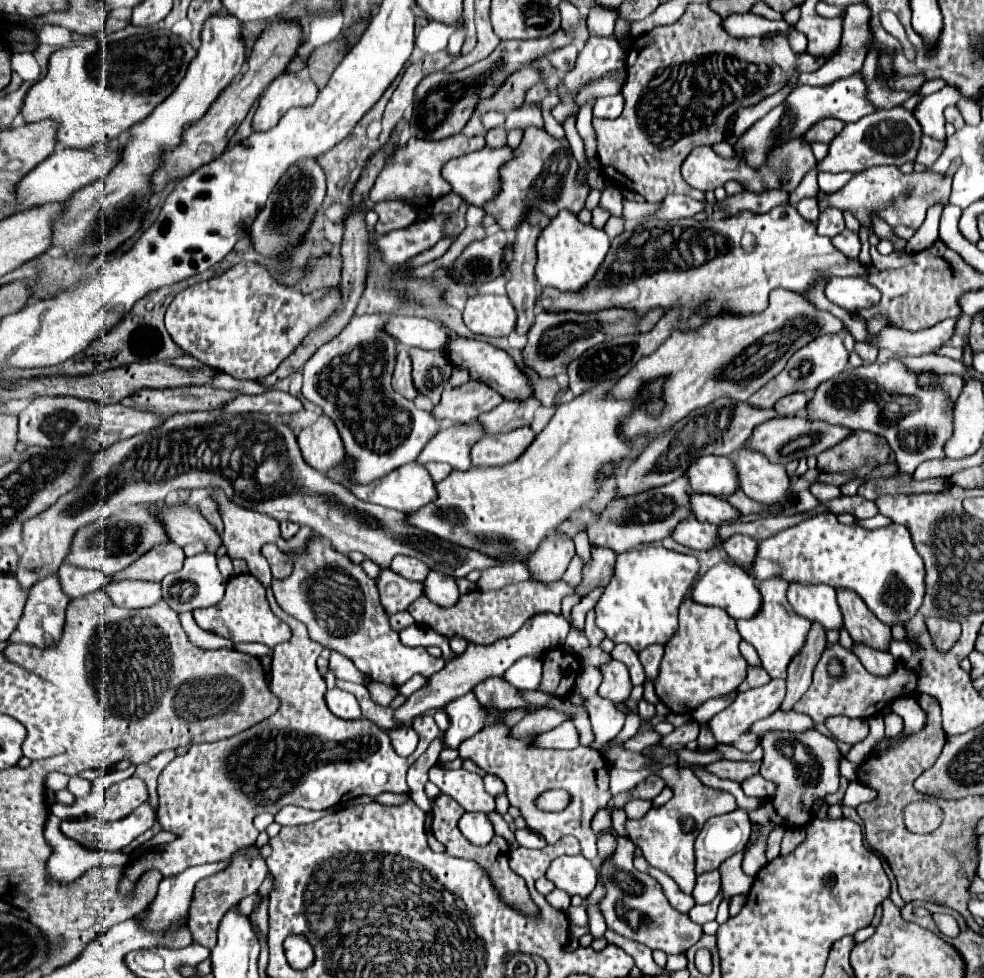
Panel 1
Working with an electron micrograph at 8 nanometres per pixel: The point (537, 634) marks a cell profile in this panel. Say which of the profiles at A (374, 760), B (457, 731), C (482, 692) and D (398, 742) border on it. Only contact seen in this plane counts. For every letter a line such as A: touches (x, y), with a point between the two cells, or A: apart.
A: touches (420, 715)
B: touches (456, 698)
C: touches (485, 679)
D: touches (403, 725)

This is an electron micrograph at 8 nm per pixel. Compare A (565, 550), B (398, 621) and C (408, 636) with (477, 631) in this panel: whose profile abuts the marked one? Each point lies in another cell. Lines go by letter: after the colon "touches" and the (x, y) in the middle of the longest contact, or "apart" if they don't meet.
A: touches (544, 583)
B: touches (411, 615)
C: touches (432, 629)

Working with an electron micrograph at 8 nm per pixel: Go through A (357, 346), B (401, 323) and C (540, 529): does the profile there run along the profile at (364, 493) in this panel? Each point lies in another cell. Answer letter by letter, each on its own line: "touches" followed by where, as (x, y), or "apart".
A: touches (383, 475)
B: apart
C: touches (427, 503)

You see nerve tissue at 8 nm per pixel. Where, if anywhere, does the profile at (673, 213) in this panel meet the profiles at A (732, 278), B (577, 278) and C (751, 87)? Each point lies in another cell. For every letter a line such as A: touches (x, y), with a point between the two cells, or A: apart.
A: touches (673, 219)
B: apart
C: touches (682, 194)

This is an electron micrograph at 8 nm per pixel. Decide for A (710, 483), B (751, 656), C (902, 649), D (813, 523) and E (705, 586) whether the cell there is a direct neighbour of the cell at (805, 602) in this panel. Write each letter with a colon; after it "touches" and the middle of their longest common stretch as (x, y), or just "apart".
A: apart
B: apart
C: apart
D: touches (813, 583)
E: apart

